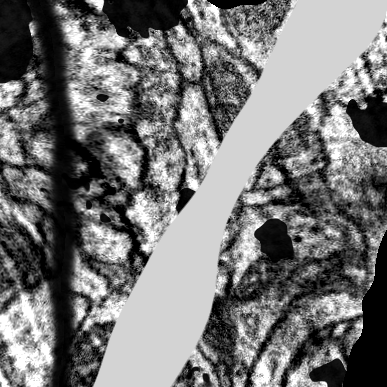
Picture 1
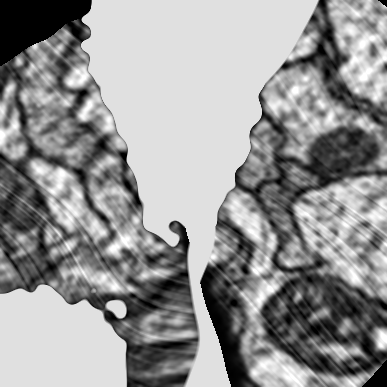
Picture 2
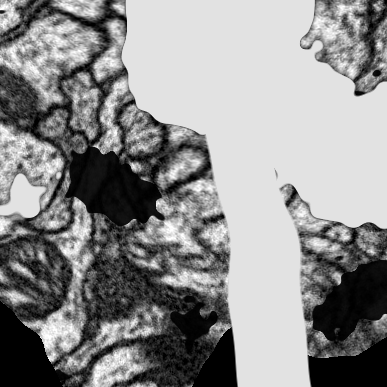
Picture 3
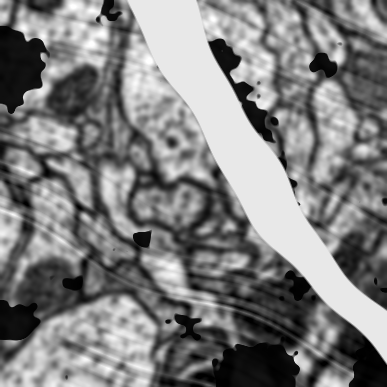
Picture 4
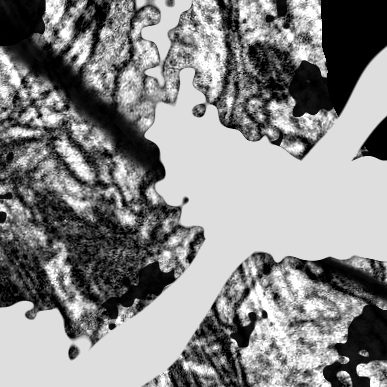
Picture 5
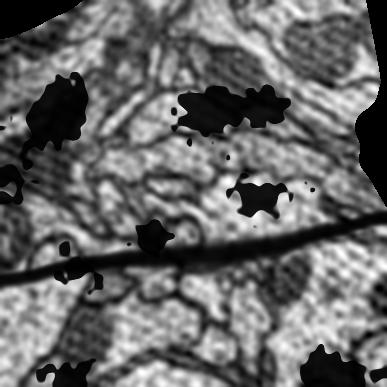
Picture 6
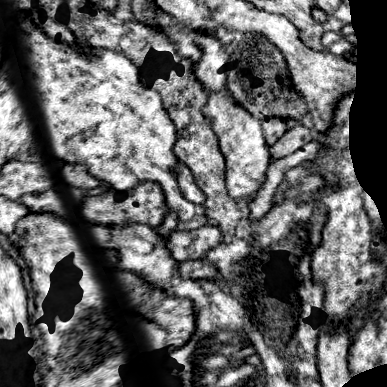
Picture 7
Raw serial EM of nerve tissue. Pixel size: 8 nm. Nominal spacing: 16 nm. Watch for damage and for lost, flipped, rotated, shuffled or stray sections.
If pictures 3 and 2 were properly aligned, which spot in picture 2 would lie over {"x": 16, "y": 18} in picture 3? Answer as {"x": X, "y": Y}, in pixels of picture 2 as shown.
{"x": 342, "y": 71}

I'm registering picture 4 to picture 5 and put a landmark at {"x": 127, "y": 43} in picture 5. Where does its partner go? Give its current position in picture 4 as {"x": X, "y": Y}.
{"x": 269, "y": 32}

